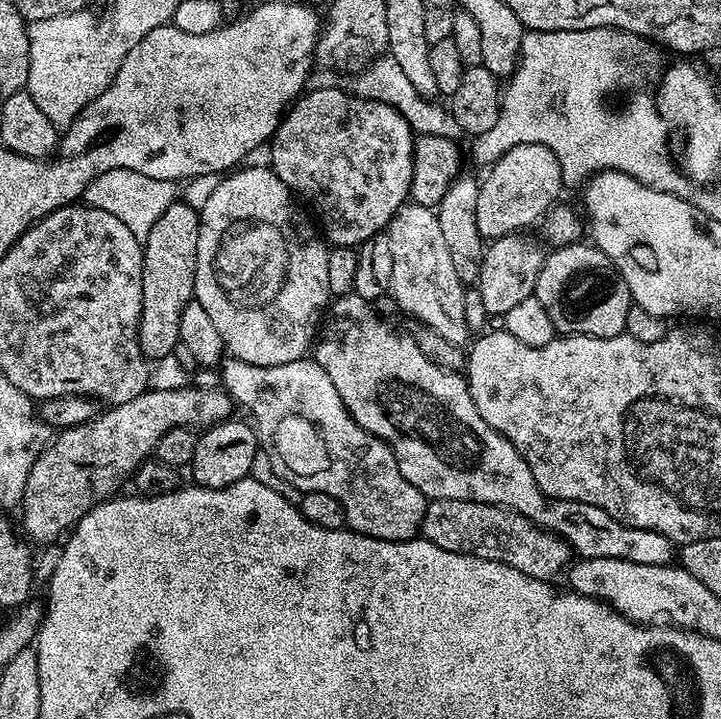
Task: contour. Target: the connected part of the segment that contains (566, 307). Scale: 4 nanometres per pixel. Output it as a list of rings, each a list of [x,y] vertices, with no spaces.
[[[577,242],[561,248],[552,248],[545,255],[534,295],[545,308],[546,314],[552,319],[557,333],[577,336],[610,338],[621,335],[626,326],[626,316],[630,314],[630,310],[634,306],[630,290],[626,286],[622,274],[612,265],[612,259],[588,242]]]

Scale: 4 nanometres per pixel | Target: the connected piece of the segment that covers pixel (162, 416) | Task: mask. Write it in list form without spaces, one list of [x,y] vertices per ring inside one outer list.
[[[185,386],[174,390],[152,388],[145,390],[138,398],[113,405],[101,411],[95,418],[85,423],[61,429],[47,447],[32,463],[27,475],[23,498],[20,503],[23,535],[33,544],[48,546],[57,542],[97,504],[111,499],[127,479],[135,475],[141,463],[153,455],[157,443],[170,429],[191,427],[205,428],[231,417],[234,401],[224,390],[215,388],[192,388]]]

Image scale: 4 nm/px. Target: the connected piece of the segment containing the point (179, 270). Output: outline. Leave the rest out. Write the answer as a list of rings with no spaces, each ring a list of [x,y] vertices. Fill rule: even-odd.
[[[183,202],[166,206],[162,218],[154,222],[154,230],[142,241],[144,273],[142,274],[142,310],[138,326],[138,342],[145,360],[155,362],[175,353],[179,342],[178,325],[182,310],[196,295],[196,263],[200,213]]]

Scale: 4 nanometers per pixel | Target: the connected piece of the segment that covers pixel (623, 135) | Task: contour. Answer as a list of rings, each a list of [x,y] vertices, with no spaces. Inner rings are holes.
[[[619,28],[525,31],[516,71],[507,81],[500,97],[498,122],[494,122],[494,127],[486,130],[486,134],[471,141],[473,158],[484,166],[491,166],[516,146],[541,143],[554,152],[565,185],[583,185],[599,172],[621,172],[659,192],[669,191],[676,176],[676,168],[668,157],[670,124],[654,103],[653,93],[651,96],[648,92],[632,92],[617,112],[607,108],[608,96],[614,95],[619,88],[640,88],[647,80],[657,79],[662,68],[659,54],[643,36],[622,32]]]

